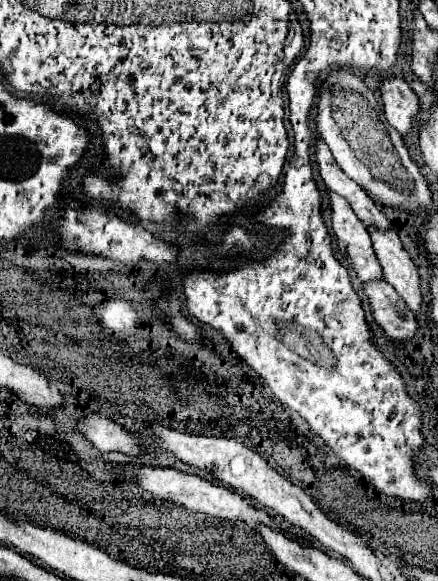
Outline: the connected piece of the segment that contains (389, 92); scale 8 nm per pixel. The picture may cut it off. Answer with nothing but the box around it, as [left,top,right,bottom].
[380,77,420,135]

